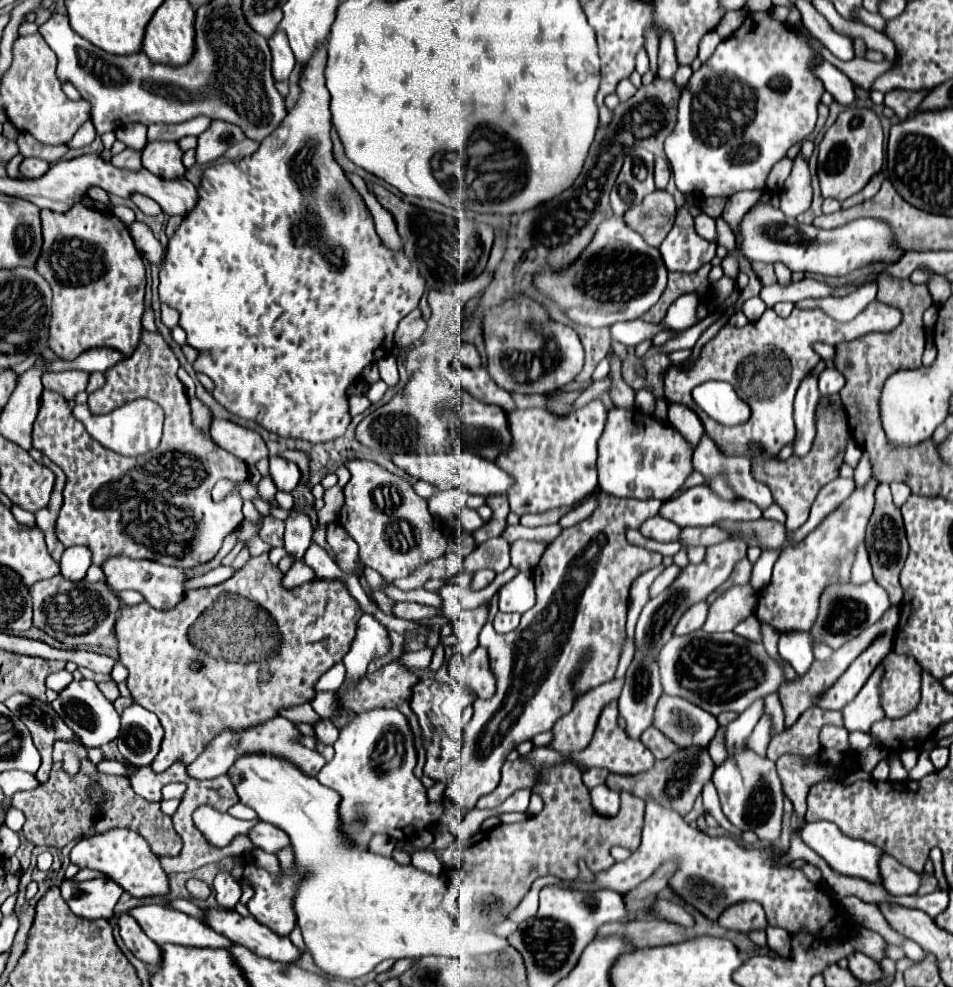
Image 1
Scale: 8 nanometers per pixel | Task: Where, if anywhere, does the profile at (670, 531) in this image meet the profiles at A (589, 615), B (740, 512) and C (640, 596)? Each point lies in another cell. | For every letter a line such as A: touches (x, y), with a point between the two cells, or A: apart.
A: touches (646, 520)
B: touches (670, 520)
C: apart

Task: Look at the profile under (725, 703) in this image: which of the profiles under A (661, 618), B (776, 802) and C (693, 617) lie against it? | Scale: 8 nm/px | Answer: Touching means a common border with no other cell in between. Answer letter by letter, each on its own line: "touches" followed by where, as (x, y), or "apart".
A: touches (658, 665)
B: touches (750, 704)
C: touches (687, 633)

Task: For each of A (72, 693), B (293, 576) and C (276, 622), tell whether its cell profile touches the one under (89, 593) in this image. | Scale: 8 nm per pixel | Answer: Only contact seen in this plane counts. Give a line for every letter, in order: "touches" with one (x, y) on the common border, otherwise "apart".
A: apart
B: apart
C: touches (117, 618)

